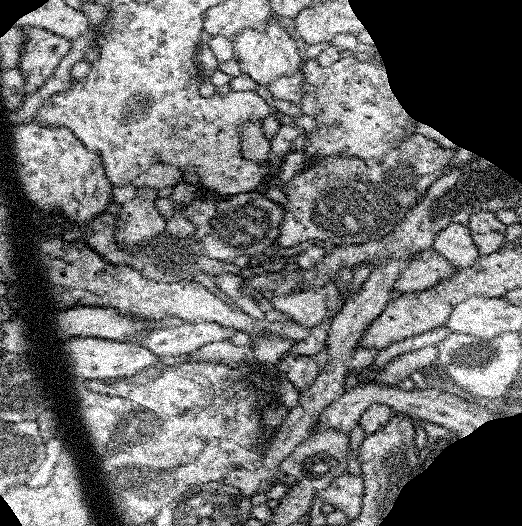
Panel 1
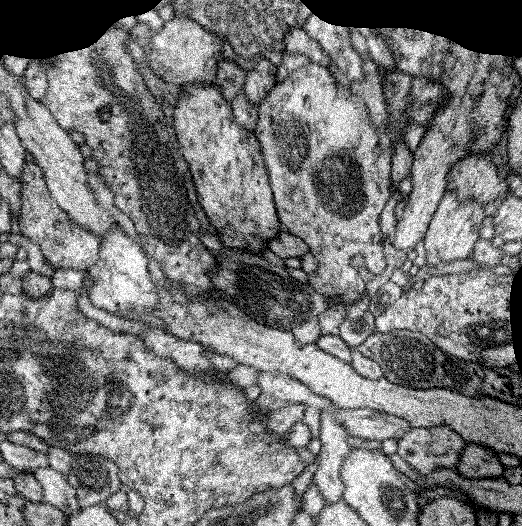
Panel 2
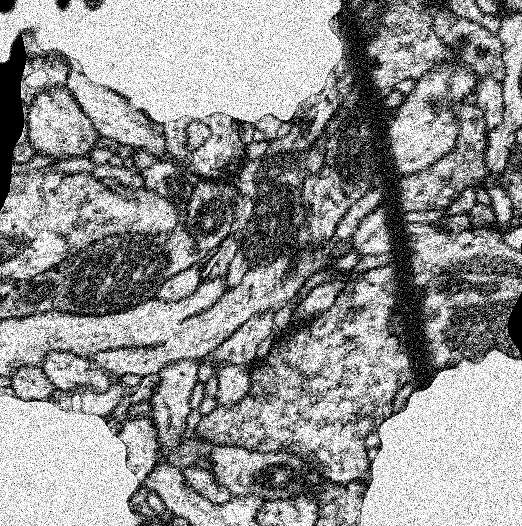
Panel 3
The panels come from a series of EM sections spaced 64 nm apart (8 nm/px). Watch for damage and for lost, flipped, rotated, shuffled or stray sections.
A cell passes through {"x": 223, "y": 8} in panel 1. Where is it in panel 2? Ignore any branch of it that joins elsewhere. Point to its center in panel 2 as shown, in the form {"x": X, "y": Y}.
{"x": 474, "y": 175}

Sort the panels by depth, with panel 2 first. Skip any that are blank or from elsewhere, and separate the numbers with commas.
2, 3, 1

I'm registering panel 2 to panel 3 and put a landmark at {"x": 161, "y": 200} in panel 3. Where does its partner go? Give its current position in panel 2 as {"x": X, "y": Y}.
{"x": 391, "y": 307}

